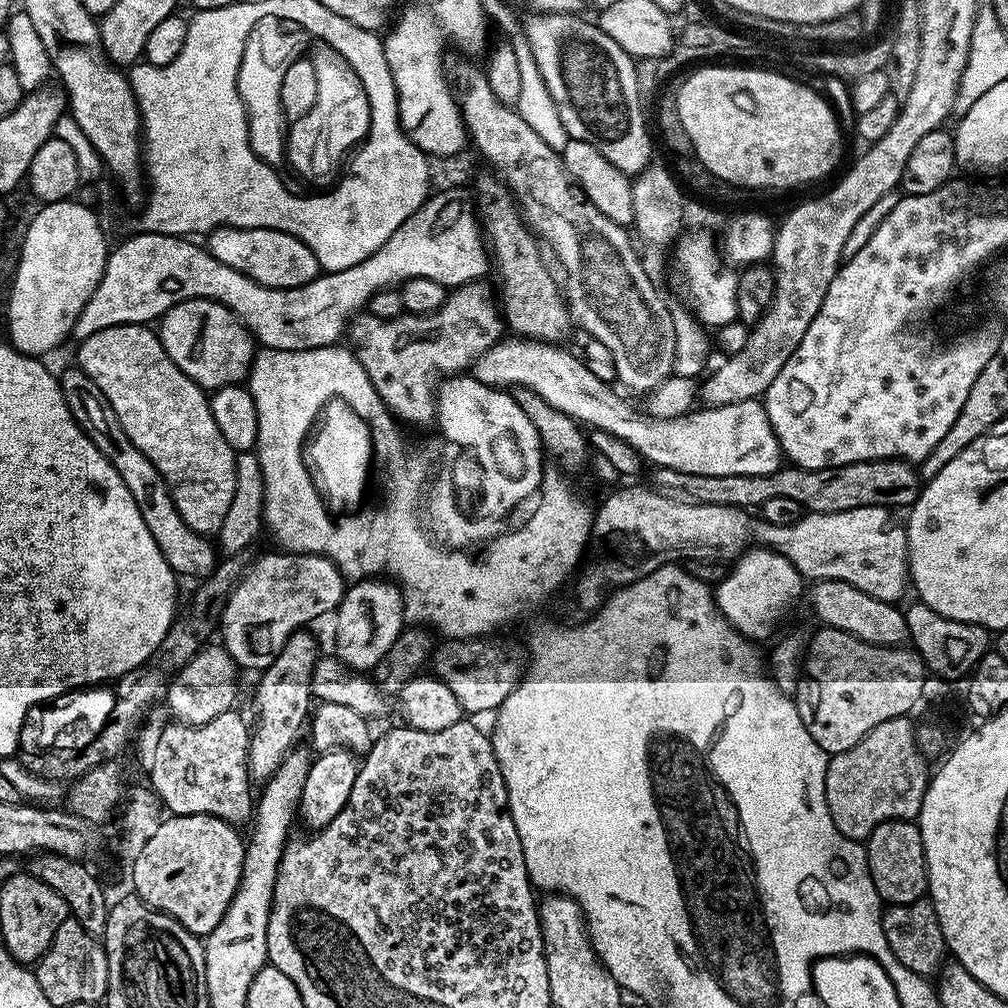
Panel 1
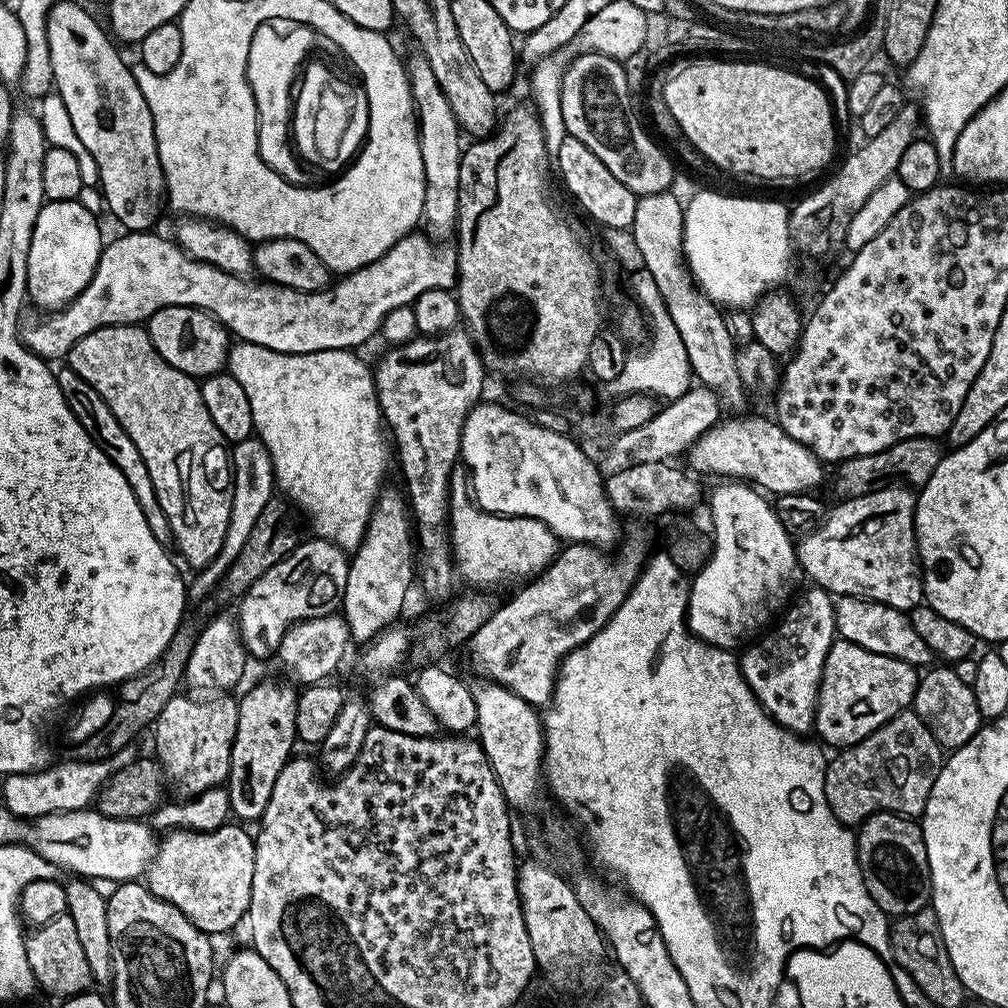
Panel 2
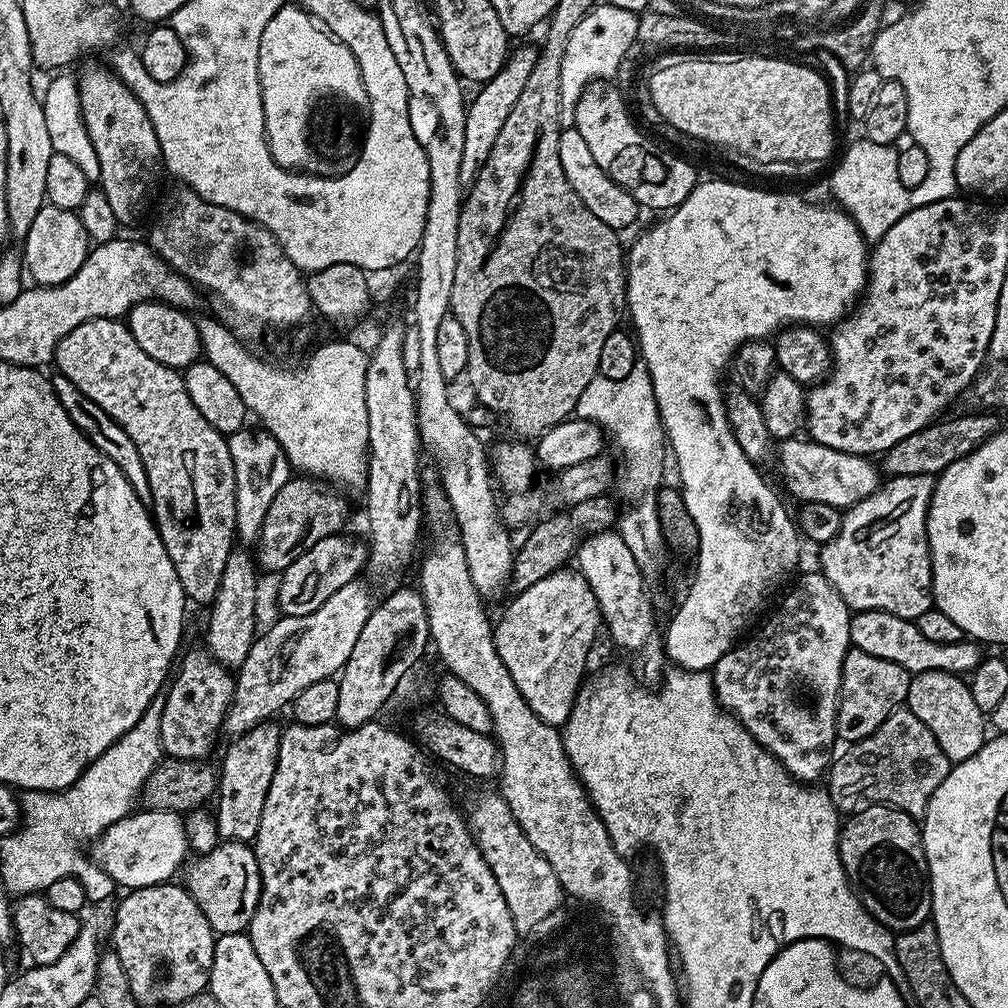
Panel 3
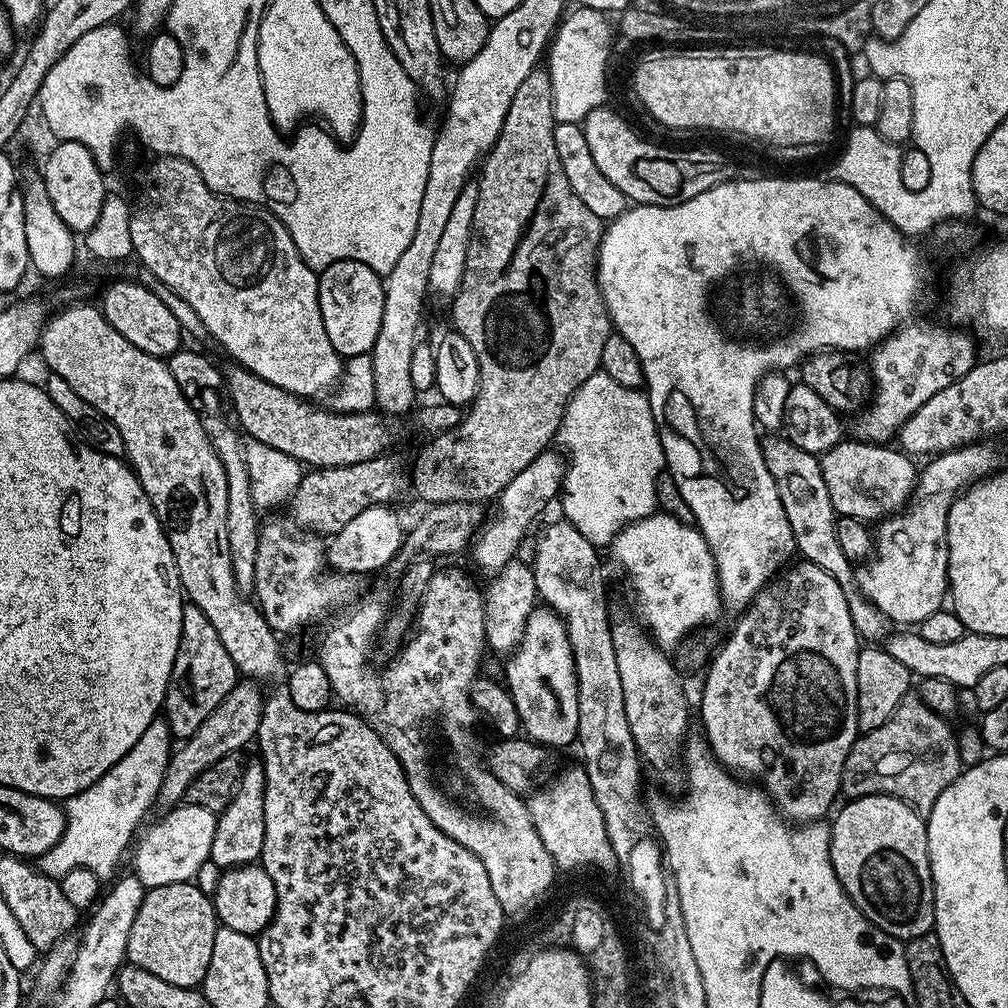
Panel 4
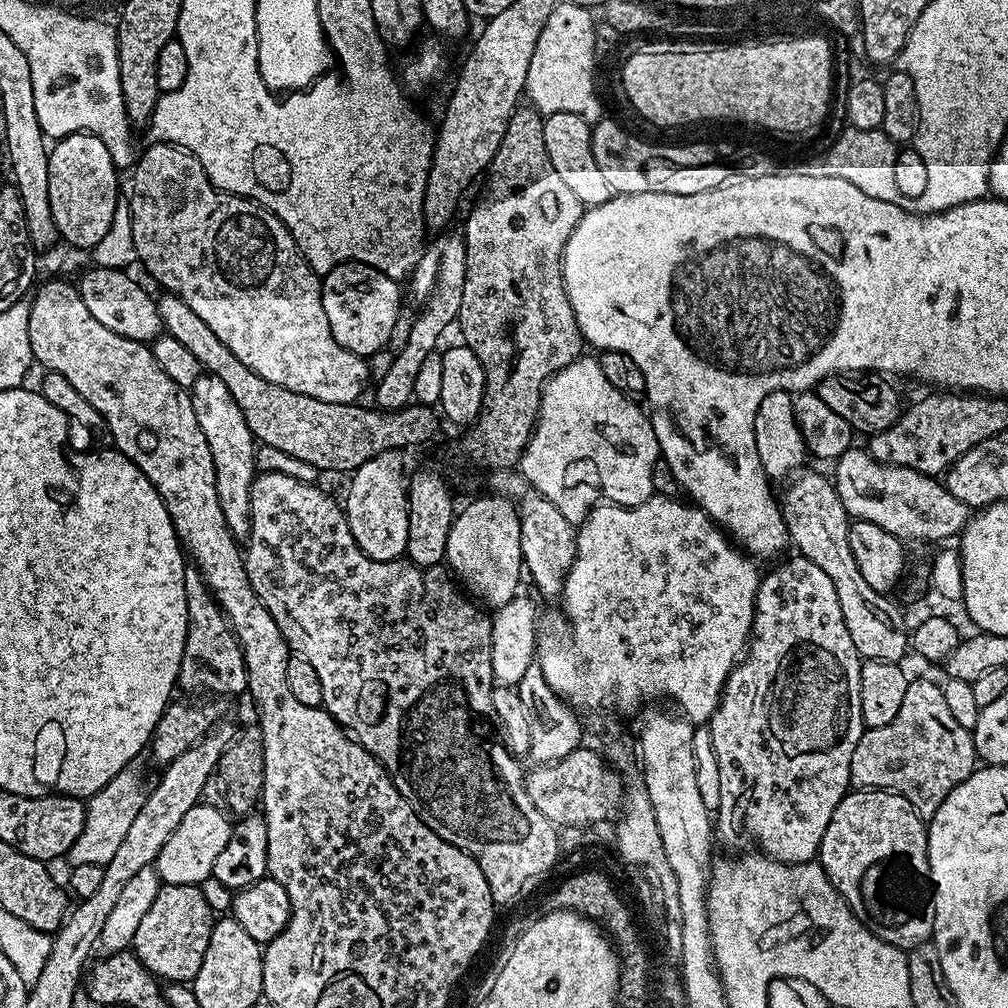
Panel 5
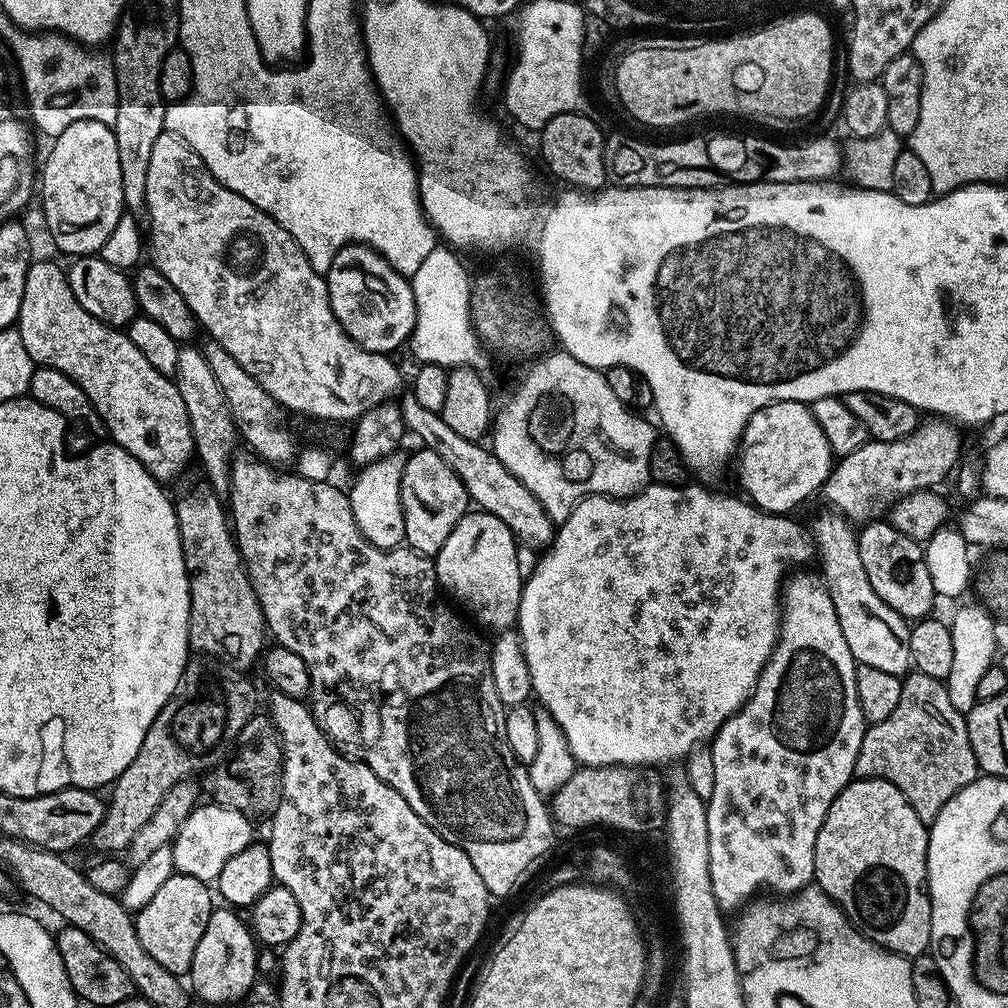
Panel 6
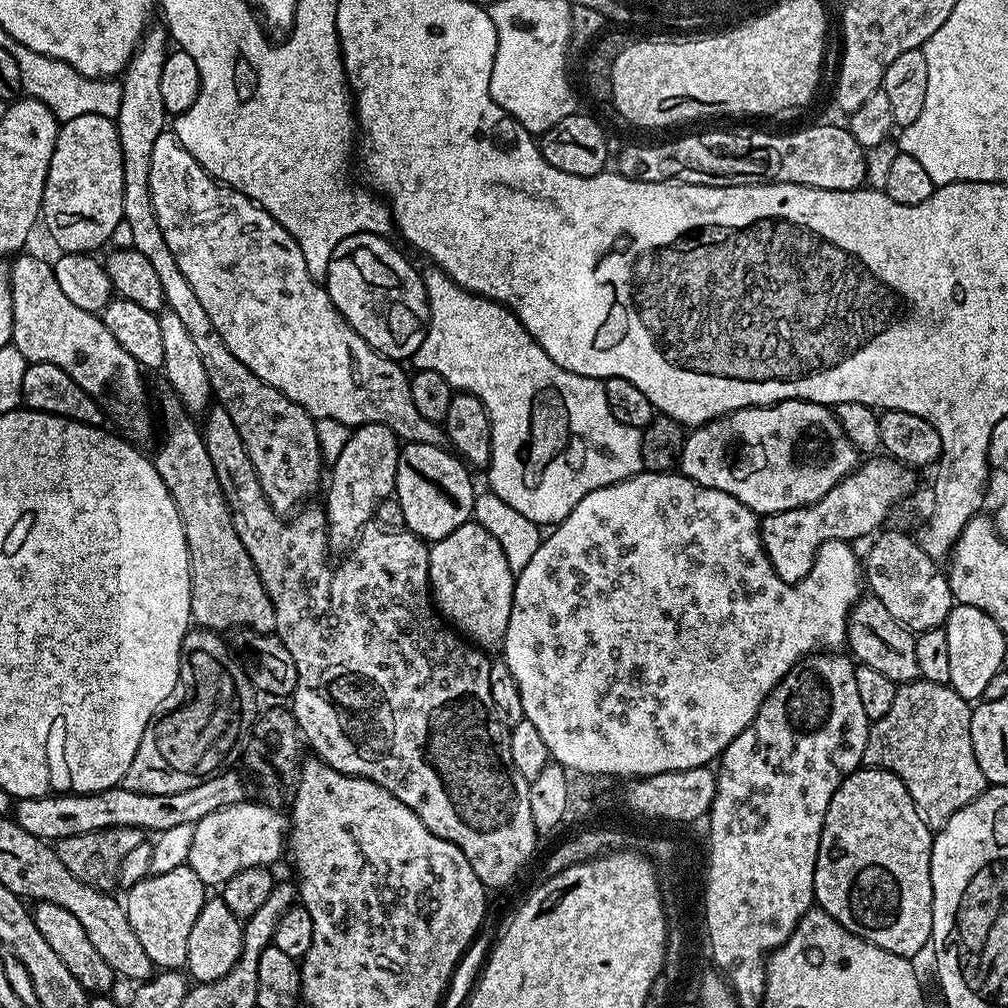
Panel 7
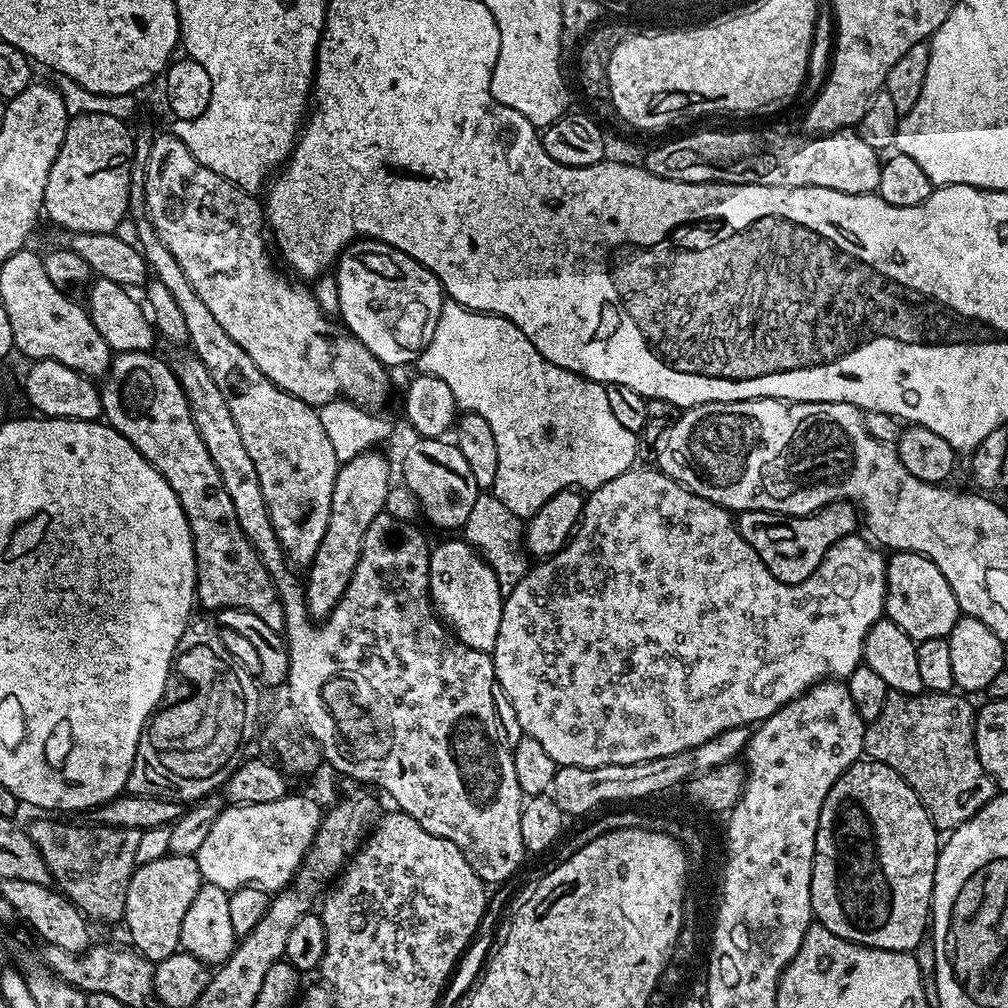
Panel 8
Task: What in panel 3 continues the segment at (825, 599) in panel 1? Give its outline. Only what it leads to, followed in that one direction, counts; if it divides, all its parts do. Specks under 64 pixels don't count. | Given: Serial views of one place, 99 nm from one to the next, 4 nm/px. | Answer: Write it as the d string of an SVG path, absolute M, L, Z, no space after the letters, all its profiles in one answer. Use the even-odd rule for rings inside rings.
M882 610L855 613L850 622L850 638L851 647L862 650L866 654L874 654L874 658L894 662L910 674L928 670L968 674L973 668L978 667L982 659L981 645L971 639L965 638L949 644L934 642L931 638L923 636L915 620L898 618L898 614L890 614Z

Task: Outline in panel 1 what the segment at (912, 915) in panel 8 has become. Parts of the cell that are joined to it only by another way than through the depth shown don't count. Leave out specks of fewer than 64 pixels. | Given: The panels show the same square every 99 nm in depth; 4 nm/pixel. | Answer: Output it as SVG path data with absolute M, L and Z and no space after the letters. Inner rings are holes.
M910 820L882 822L866 841L868 869L881 901L885 905L909 904L925 899L928 891L928 867L919 823Z

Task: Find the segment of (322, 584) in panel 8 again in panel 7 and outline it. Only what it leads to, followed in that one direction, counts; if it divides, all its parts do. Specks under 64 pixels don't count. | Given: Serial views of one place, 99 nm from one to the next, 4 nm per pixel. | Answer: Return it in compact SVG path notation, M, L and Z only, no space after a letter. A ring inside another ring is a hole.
M361 424L351 429L349 440L342 449L338 460L330 465L332 477L328 480L328 504L326 515L328 517L328 547L333 553L347 553L354 547L360 538L360 533L377 515L377 508L384 500L391 497L396 491L396 471L402 441L399 436L385 424Z

